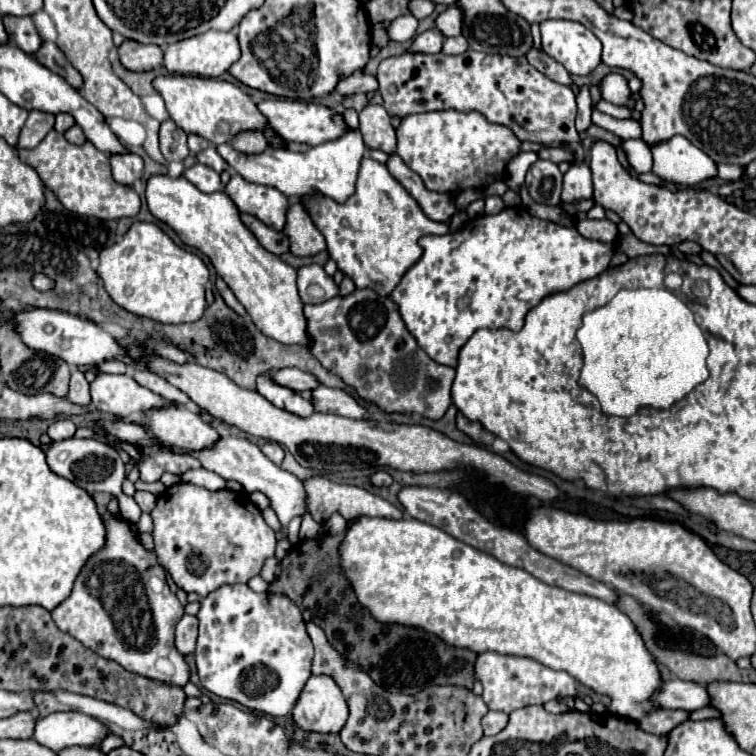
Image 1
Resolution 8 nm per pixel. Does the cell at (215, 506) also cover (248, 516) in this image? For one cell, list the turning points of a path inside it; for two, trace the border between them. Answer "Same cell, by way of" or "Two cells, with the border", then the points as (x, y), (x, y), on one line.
Same cell, by way of (229, 521)

